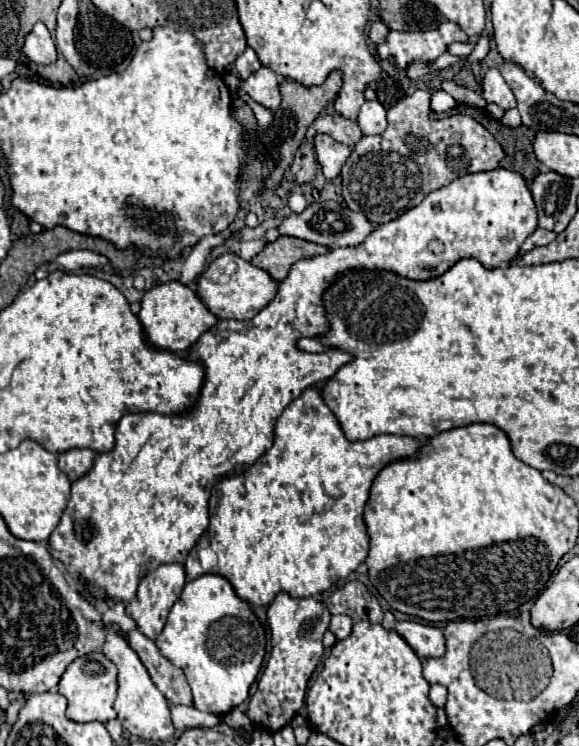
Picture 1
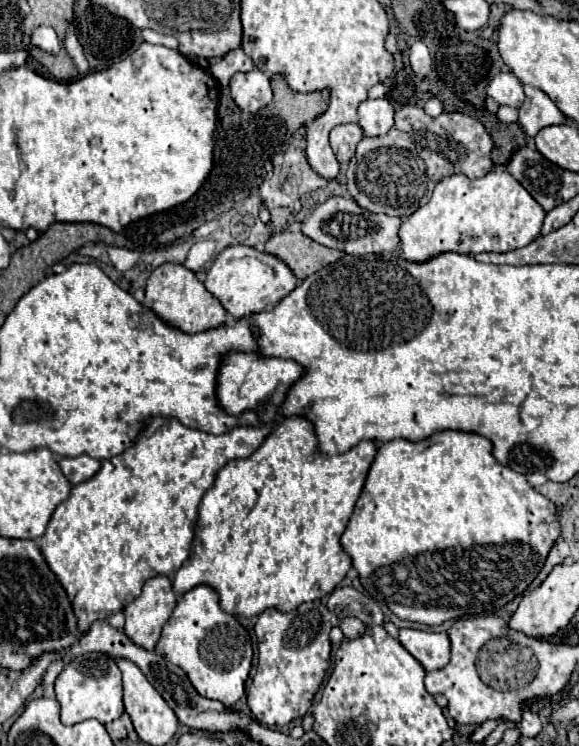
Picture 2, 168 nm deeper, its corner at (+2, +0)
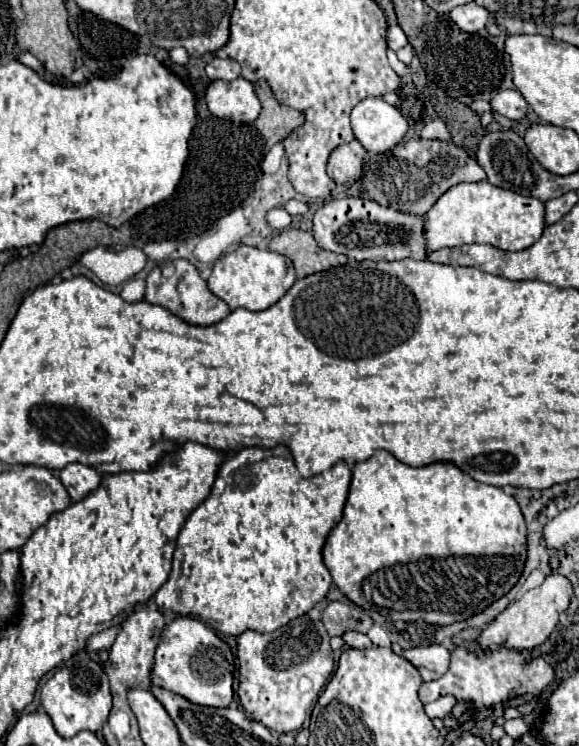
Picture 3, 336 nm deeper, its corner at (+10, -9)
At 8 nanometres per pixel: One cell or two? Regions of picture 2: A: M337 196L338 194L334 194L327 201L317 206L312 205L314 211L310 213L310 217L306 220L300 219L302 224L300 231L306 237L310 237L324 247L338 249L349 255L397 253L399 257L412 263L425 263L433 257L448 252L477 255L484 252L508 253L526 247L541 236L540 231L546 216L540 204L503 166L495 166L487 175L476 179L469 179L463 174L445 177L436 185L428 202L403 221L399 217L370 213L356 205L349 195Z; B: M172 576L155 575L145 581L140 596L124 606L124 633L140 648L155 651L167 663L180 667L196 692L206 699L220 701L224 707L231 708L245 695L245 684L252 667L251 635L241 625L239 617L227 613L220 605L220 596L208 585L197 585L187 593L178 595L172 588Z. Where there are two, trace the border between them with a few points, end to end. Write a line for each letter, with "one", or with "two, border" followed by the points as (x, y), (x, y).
A: two, border (402, 221), (398, 227), (396, 252)
B: two, border (178, 595), (171, 614), (161, 627), (154, 649)

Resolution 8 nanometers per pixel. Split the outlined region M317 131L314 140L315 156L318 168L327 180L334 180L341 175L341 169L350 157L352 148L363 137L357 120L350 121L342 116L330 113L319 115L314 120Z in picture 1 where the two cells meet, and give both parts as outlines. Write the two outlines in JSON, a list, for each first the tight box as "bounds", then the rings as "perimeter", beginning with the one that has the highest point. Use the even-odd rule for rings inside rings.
[{"bounds":[314,113,363,148],"perimeter":[[[330,113],[330,115],[319,115],[314,120],[314,127],[317,133],[325,133],[329,137],[333,137],[341,145],[353,148],[358,144],[360,138],[363,137],[357,120],[350,121],[342,116]]]},{"bounds":[314,133,352,180],"perimeter":[[[316,133],[314,140],[315,156],[317,157],[318,168],[327,180],[334,180],[341,175],[341,169],[350,157],[352,148],[341,145],[333,137],[325,133]]]}]

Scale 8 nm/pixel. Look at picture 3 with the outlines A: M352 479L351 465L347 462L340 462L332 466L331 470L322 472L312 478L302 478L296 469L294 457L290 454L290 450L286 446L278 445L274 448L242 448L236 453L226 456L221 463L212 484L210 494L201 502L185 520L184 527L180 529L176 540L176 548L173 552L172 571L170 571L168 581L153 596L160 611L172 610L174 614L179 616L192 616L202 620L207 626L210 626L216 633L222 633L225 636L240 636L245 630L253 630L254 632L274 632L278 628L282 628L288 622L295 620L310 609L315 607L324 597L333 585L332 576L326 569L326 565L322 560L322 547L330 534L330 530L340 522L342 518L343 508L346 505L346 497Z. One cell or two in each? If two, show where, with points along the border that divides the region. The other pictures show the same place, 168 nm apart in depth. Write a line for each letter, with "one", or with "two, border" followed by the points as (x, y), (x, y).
A: one

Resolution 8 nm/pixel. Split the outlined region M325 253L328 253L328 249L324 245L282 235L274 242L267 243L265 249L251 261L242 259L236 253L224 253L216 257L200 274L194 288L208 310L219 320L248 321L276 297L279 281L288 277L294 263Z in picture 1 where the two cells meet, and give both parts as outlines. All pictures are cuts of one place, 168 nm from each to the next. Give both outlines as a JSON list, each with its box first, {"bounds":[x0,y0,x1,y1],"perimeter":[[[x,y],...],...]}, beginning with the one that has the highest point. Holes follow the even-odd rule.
[{"bounds":[251,235,328,281],"perimeter":[[[282,235],[274,242],[267,243],[251,262],[268,271],[274,280],[282,281],[288,277],[294,263],[325,253],[328,253],[328,249],[324,245]]]},{"bounds":[194,253,278,321],"perimeter":[[[224,253],[206,267],[194,288],[208,310],[219,320],[248,321],[266,307],[278,293],[278,280],[274,280],[268,271],[256,267],[251,261],[242,259],[236,253]]]}]

